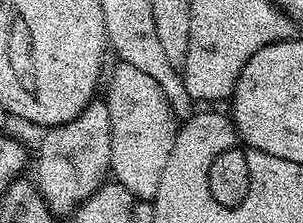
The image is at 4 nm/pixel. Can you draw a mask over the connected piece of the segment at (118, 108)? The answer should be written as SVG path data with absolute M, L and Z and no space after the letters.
M118 62L113 72L108 72L109 88L103 91L103 101L107 105L107 113L111 121L111 161L109 170L112 178L127 188L130 195L138 200L152 200L153 194L159 189L159 181L163 177L163 169L167 165L167 157L171 157L171 145L177 136L179 126L178 116L174 114L173 106L169 103L168 97L163 89L159 87L159 81L135 65L127 65Z

